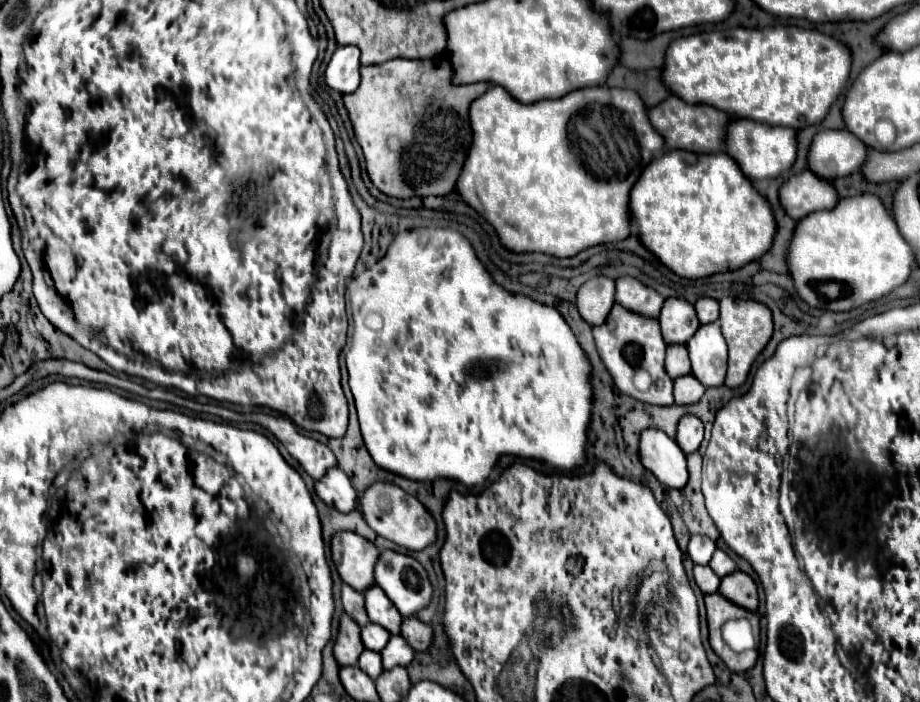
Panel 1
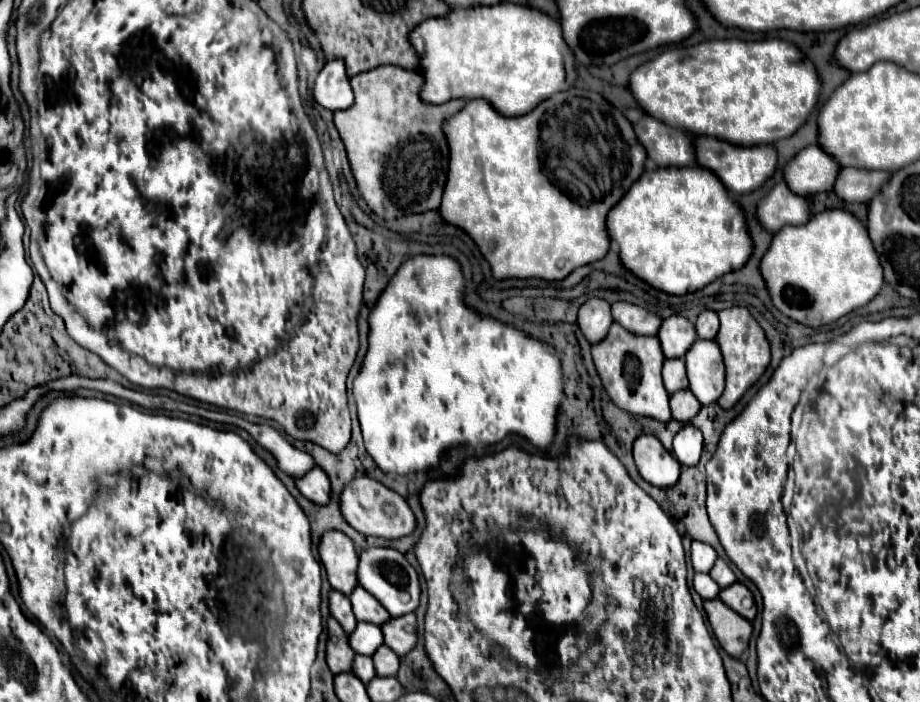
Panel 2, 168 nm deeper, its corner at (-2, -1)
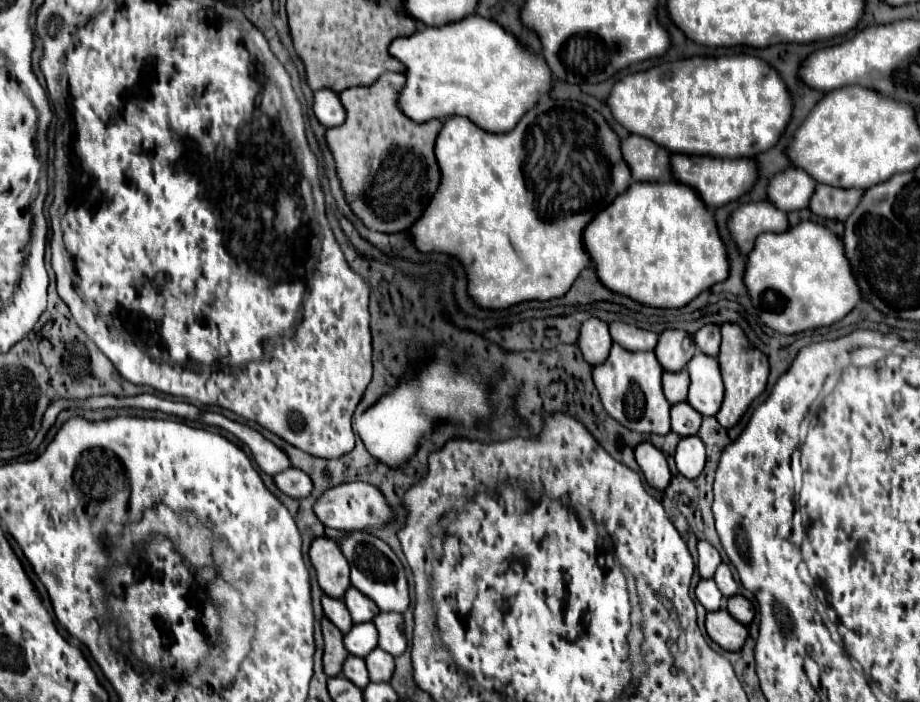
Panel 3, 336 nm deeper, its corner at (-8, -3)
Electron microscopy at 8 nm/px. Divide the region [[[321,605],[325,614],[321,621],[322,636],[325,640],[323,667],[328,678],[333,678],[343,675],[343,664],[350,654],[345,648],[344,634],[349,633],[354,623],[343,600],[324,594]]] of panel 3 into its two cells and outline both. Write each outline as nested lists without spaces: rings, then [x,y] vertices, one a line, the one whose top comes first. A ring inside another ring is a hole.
[[[324,594],[321,597],[321,605],[325,616],[338,627],[339,631],[344,634],[349,633],[354,623],[343,600],[333,599],[333,597]]]
[[[324,616],[321,621],[322,636],[324,637],[323,667],[328,678],[342,674],[343,664],[349,657],[349,651],[345,648],[344,633],[339,631],[331,620]]]

